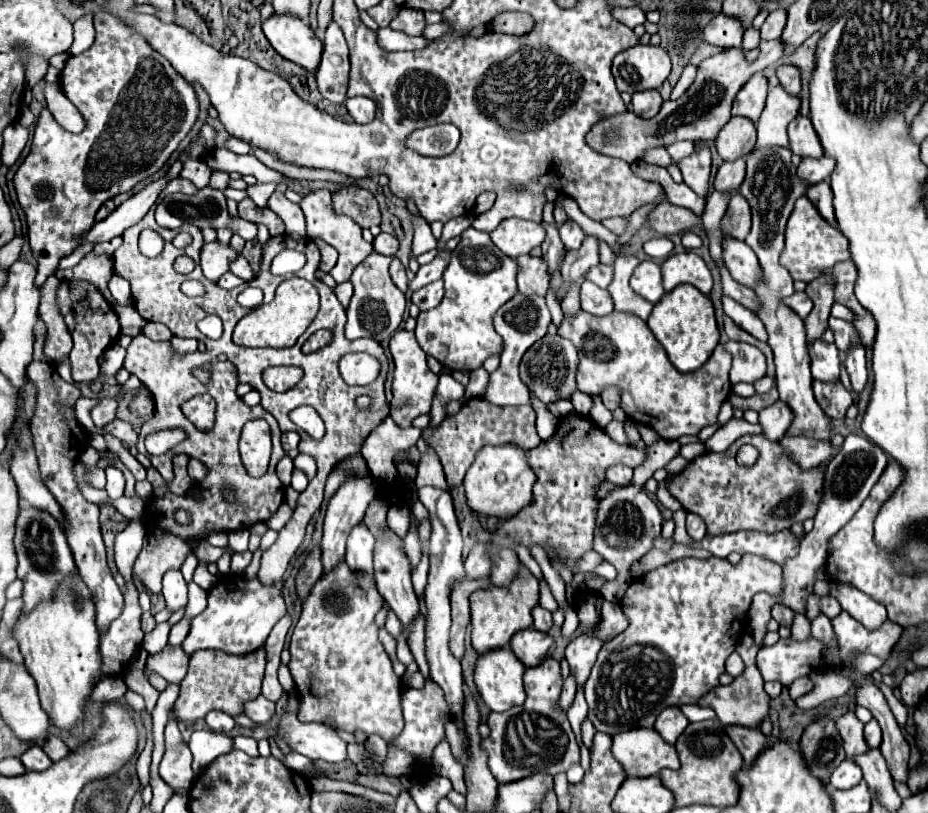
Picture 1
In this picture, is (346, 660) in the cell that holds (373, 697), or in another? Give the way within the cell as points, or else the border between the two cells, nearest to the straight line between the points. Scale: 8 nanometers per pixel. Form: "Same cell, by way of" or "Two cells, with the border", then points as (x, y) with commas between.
Same cell, by way of (353, 684)

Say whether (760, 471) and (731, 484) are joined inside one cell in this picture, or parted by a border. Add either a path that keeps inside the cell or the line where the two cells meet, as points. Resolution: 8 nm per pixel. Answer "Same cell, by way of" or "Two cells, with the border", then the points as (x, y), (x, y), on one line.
Same cell, by way of (745, 478)

